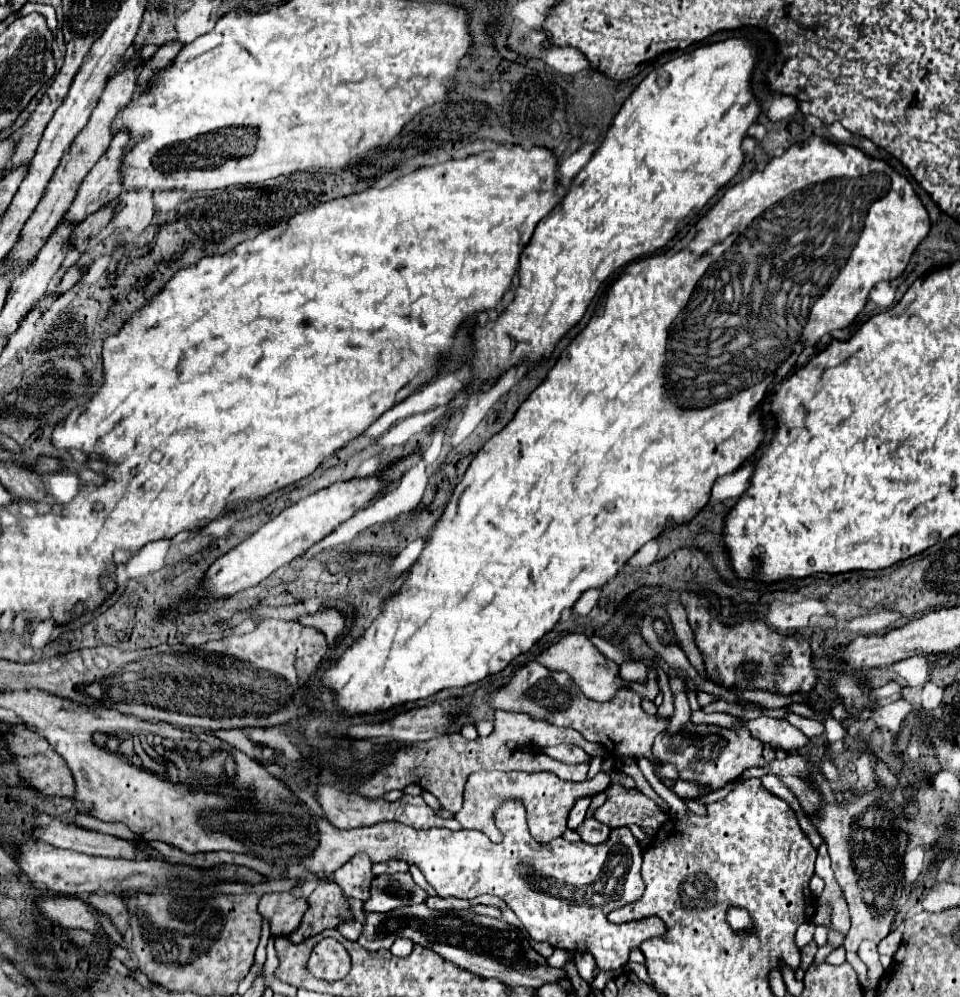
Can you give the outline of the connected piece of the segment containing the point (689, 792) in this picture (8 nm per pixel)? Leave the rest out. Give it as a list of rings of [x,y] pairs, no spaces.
[[[681,779],[675,780],[670,790],[680,798],[695,798],[711,793],[709,789],[702,789],[698,783],[683,781]]]

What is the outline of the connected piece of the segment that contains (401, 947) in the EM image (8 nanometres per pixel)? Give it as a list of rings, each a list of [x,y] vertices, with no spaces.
[[[398,939],[398,941],[394,941],[390,951],[398,957],[408,957],[412,953],[412,947],[414,947],[414,943],[410,939]]]

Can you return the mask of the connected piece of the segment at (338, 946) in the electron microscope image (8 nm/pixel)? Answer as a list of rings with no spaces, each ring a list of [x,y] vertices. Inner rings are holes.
[[[328,937],[314,945],[306,969],[318,979],[342,979],[350,971],[350,955],[342,947],[342,943]]]

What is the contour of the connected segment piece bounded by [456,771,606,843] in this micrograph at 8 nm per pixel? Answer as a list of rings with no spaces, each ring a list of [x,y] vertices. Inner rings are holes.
[[[478,771],[472,773],[466,789],[464,789],[464,807],[456,813],[456,819],[462,823],[466,829],[478,829],[482,831],[492,843],[502,841],[502,833],[496,827],[494,821],[494,809],[502,805],[502,801],[508,799],[518,799],[526,807],[526,819],[528,819],[528,829],[536,841],[552,841],[560,837],[566,831],[566,821],[568,821],[568,811],[574,807],[574,801],[578,797],[592,797],[600,791],[606,789],[606,777],[604,773],[598,773],[594,779],[586,779],[582,783],[574,781],[562,781],[554,773],[520,773],[520,771]]]

